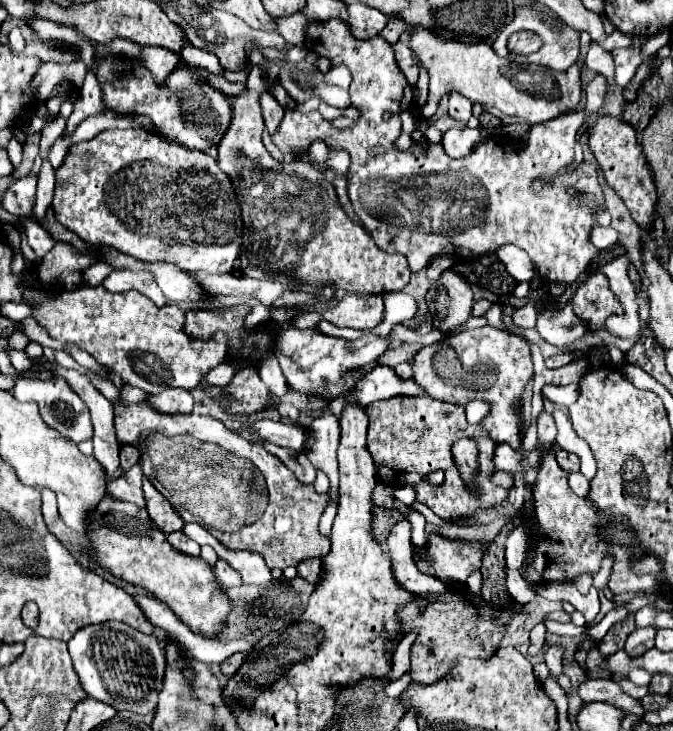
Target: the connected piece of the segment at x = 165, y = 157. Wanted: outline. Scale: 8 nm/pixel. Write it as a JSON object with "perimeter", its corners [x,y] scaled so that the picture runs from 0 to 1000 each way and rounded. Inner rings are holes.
{"perimeter":[[[155,178],[146,186],[140,186],[131,194],[119,194],[110,197],[92,227],[83,233],[83,260],[80,260],[80,274],[77,274],[77,285],[80,285],[80,295],[83,301],[107,315],[110,320],[116,320],[125,331],[131,334],[160,334],[163,339],[172,339],[202,356],[214,356],[214,358],[256,358],[270,369],[303,369],[312,375],[333,375],[333,372],[345,372],[348,364],[354,364],[354,347],[357,347],[357,312],[351,309],[351,304],[357,304],[357,287],[348,279],[348,265],[345,265],[345,254],[339,249],[339,244],[333,238],[327,238],[324,227],[321,227],[321,216],[297,208],[297,205],[276,205],[270,200],[256,200],[247,197],[241,189],[235,189],[232,183],[220,181],[220,178]]]}

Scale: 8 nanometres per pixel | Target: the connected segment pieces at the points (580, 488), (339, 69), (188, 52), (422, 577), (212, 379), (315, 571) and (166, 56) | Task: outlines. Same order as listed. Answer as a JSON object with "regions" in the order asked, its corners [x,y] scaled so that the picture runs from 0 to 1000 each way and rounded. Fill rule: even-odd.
{"regions":[[[[862,646],[847,648],[847,668],[862,681],[874,681],[874,676],[877,676],[877,659],[871,659],[871,654]]],[[[496,90],[481,101],[484,115],[502,115],[505,120],[517,123],[520,118],[520,96],[514,90]]],[[[282,60],[270,67],[269,78],[281,88],[305,93],[316,101],[328,104],[330,92],[324,79],[314,71],[291,66]]],[[[597,711],[597,714],[591,714],[591,717],[582,720],[579,733],[574,739],[574,750],[577,750],[577,755],[582,755],[582,782],[585,782],[585,793],[588,796],[597,796],[594,802],[597,804],[606,804],[606,810],[627,813],[627,810],[666,810],[666,807],[672,807],[660,796],[654,796],[651,791],[636,788],[636,785],[627,785],[621,780],[618,769],[612,766],[612,741],[609,741],[609,714],[606,711]]],[[[333,495],[333,498],[324,498],[315,509],[309,509],[309,514],[303,517],[303,528],[336,528],[345,514],[351,512],[354,501],[342,498],[342,495]]],[[[458,763],[458,766],[446,769],[440,777],[452,793],[458,793],[461,799],[473,799],[473,791],[478,788],[478,766],[475,763]]],[[[220,63],[211,66],[208,74],[214,90],[229,101],[232,112],[241,112],[250,107],[250,101],[256,98],[256,93],[262,93],[262,88],[267,85],[267,77],[256,68],[247,66],[235,66],[235,63]]]]}

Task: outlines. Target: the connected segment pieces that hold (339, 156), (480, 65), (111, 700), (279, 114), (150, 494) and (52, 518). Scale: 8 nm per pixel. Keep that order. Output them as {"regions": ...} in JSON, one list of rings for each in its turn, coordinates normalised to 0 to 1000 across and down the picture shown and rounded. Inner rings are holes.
{"regions":[[[[490,205],[487,216],[481,222],[481,230],[499,235],[502,241],[517,241],[517,235],[520,235],[520,213],[517,213],[517,208],[511,208],[511,205]]],[[[609,36],[606,63],[621,85],[636,96],[637,129],[633,145],[626,146],[630,164],[639,163],[649,152],[654,131],[666,126],[684,126],[701,142],[716,142],[722,148],[737,148],[755,159],[782,161],[788,170],[820,164],[838,156],[859,140],[862,123],[853,123],[853,101],[862,101],[868,90],[871,71],[862,68],[859,82],[838,98],[820,98],[799,88],[770,88],[764,82],[749,82],[737,77],[728,60],[692,60],[678,55],[657,55],[645,41]],[[856,129],[856,137],[853,137]]],[[[155,851],[119,859],[101,878],[110,917],[125,947],[172,971],[223,977],[232,971],[238,941],[244,938],[244,886],[229,870],[208,867],[181,851]]],[[[392,126],[386,131],[386,145],[389,145],[389,159],[392,159],[392,167],[395,167],[398,181],[401,183],[410,183],[419,161],[422,161],[422,148],[398,126]]],[[[214,654],[214,679],[217,679],[217,698],[226,709],[226,714],[241,722],[244,731],[256,731],[259,725],[267,725],[273,720],[270,709],[262,703],[262,698],[253,692],[253,687],[226,665],[220,654]]],[[[62,670],[62,703],[65,703],[68,717],[77,717],[89,709],[86,695],[83,695],[83,676],[74,670]]]]}

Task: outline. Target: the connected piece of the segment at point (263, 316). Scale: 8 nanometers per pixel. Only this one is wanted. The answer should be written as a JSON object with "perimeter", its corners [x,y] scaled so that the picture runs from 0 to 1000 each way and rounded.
{"perimeter":[[[380,416],[377,421],[374,421],[374,427],[368,430],[368,435],[366,435],[366,449],[377,449],[377,446],[383,446],[383,443],[389,443],[389,440],[395,440],[401,435],[401,424],[392,419],[392,416]]]}

